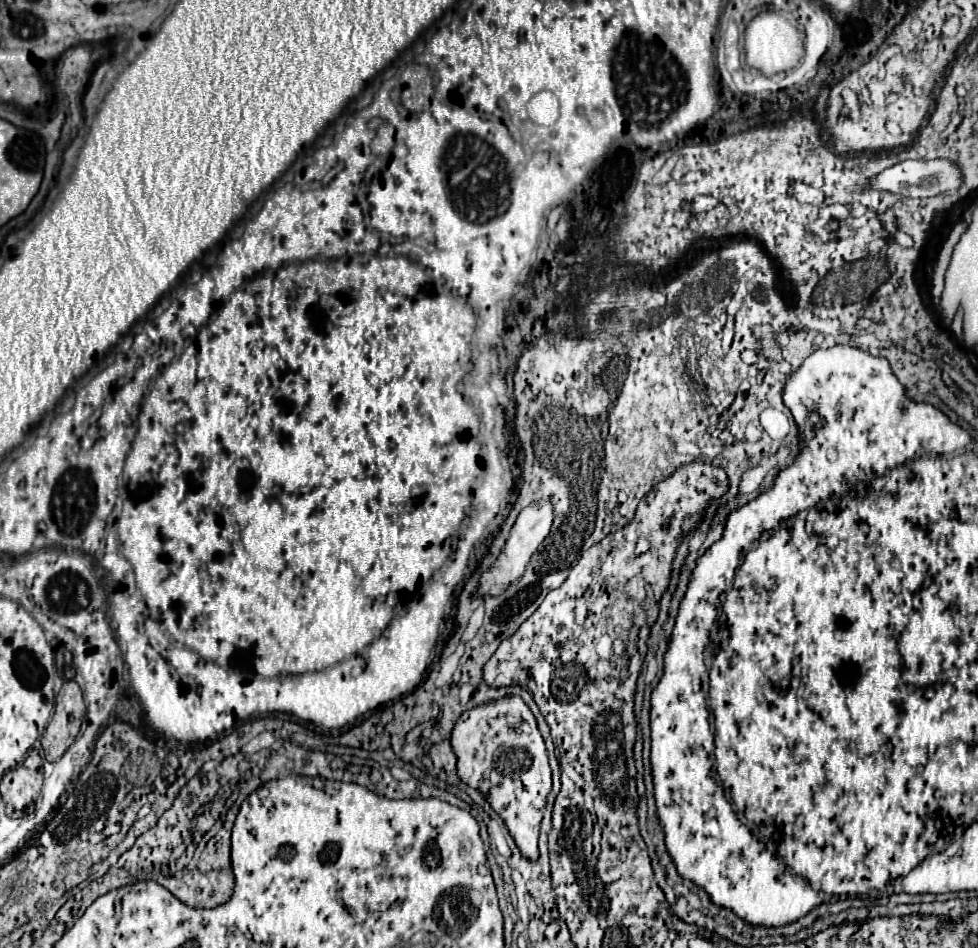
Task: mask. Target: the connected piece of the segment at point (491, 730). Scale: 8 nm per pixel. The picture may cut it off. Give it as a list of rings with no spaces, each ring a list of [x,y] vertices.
[[[508,695],[502,699],[480,703],[472,709],[464,711],[452,731],[452,749],[458,757],[458,765],[456,765],[458,775],[466,785],[478,787],[484,773],[490,775],[492,789],[488,795],[488,803],[504,819],[504,823],[506,823],[510,835],[514,837],[518,849],[522,851],[522,855],[526,859],[536,861],[538,859],[538,831],[540,831],[540,821],[544,815],[546,797],[552,789],[552,775],[550,775],[550,763],[548,763],[548,751],[546,751],[544,739],[538,731],[536,717],[528,709],[528,705],[522,701],[522,697]]]

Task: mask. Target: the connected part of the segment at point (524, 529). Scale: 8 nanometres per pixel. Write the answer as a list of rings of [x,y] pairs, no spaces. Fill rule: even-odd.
[[[546,499],[546,501],[542,503],[542,507],[538,507],[538,509],[526,507],[526,509],[518,515],[518,519],[516,519],[516,523],[514,523],[514,527],[512,527],[510,539],[506,541],[506,545],[504,545],[504,549],[502,549],[498,561],[494,563],[494,567],[488,569],[486,573],[482,573],[478,593],[482,593],[482,595],[500,595],[500,593],[506,589],[506,585],[510,585],[514,579],[522,577],[522,573],[524,573],[524,569],[526,569],[530,557],[534,555],[534,551],[540,547],[540,543],[542,543],[542,541],[548,537],[548,533],[552,531],[552,523],[554,523],[554,505],[552,505],[550,499]]]

